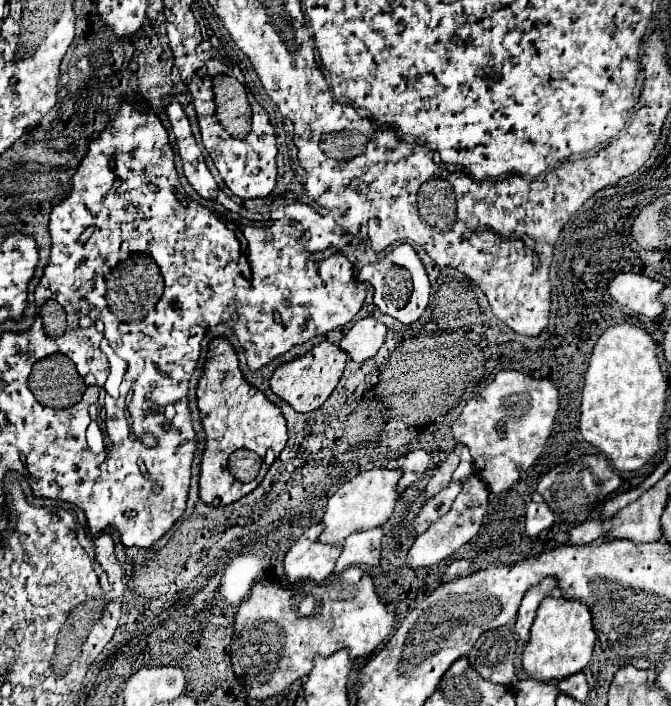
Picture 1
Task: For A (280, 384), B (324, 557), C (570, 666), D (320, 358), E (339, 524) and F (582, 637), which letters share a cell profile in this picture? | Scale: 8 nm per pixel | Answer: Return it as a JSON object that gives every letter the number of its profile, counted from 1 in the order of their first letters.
{"A":1,"B":2,"C":3,"D":1,"E":4,"F":3}

